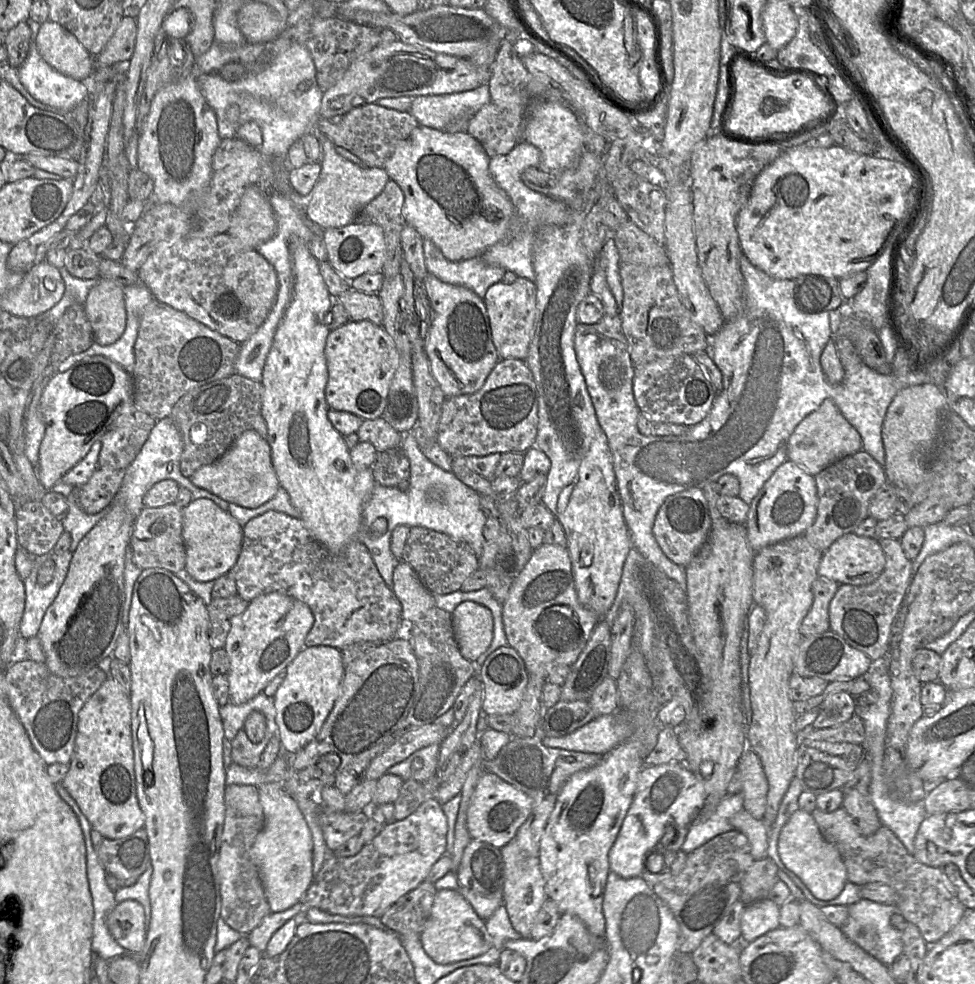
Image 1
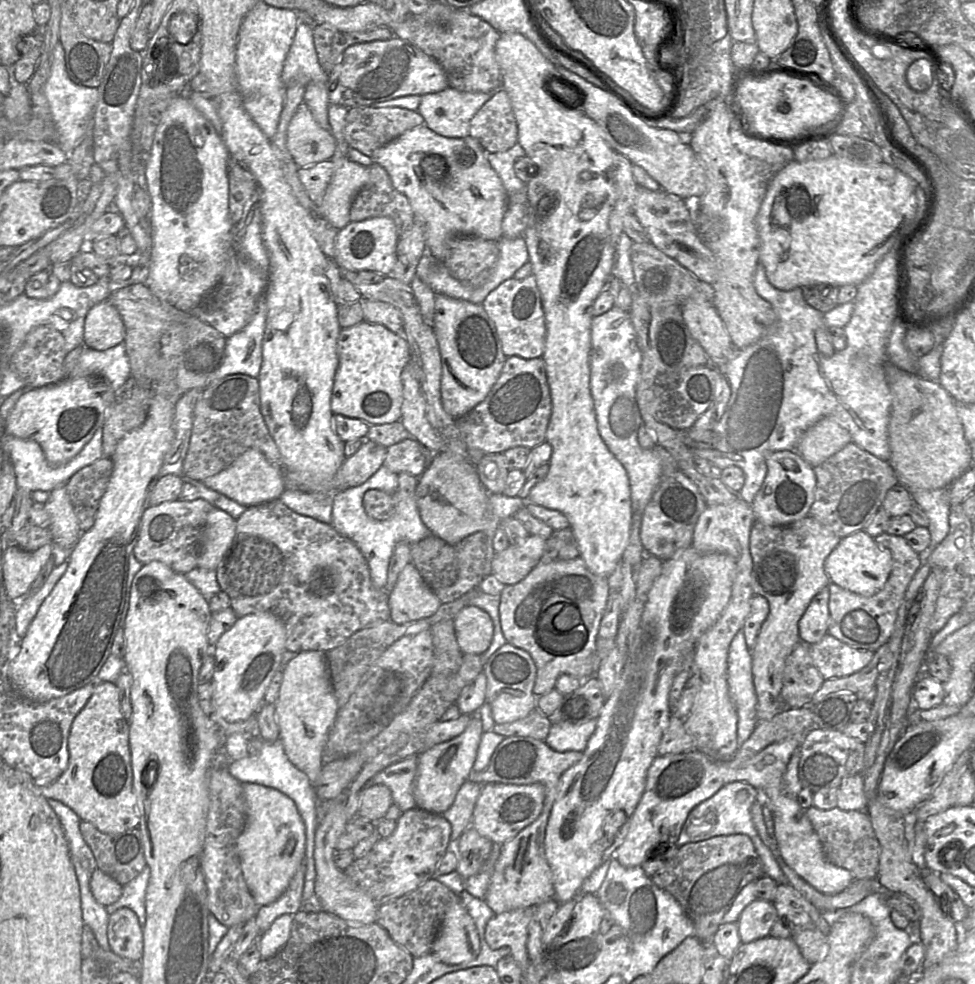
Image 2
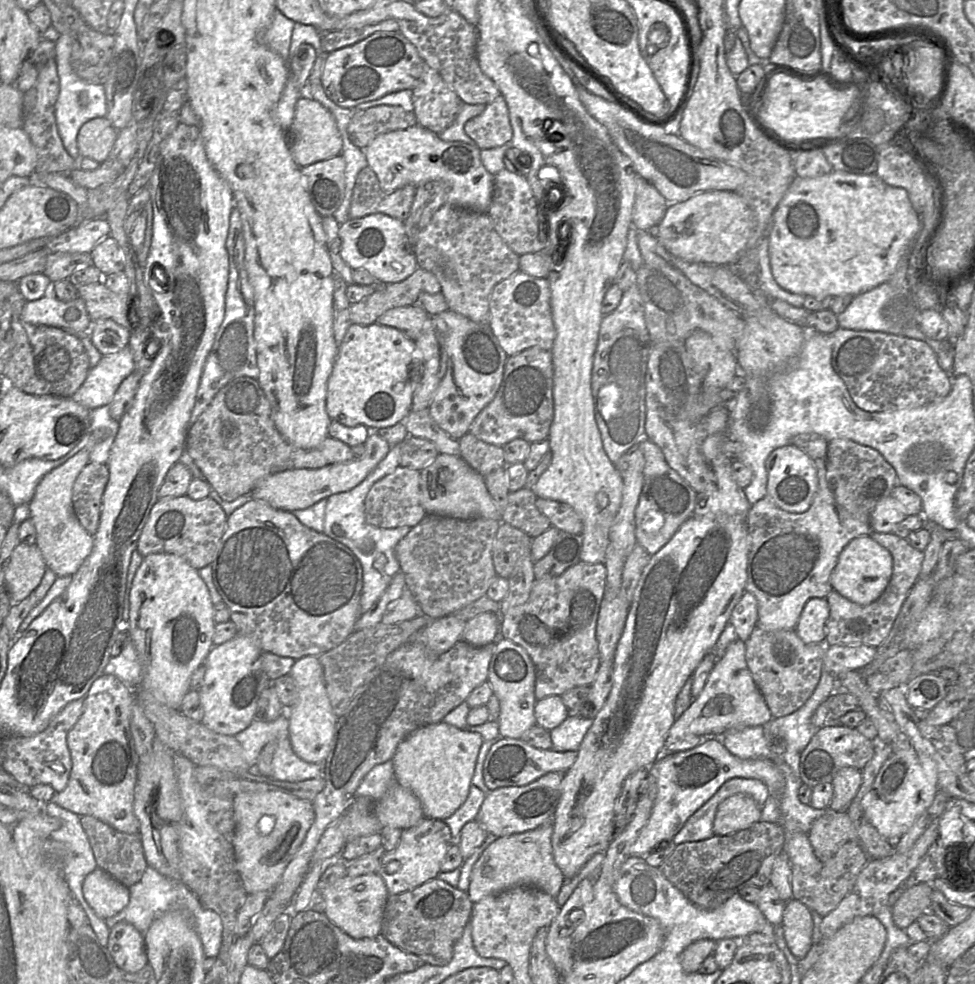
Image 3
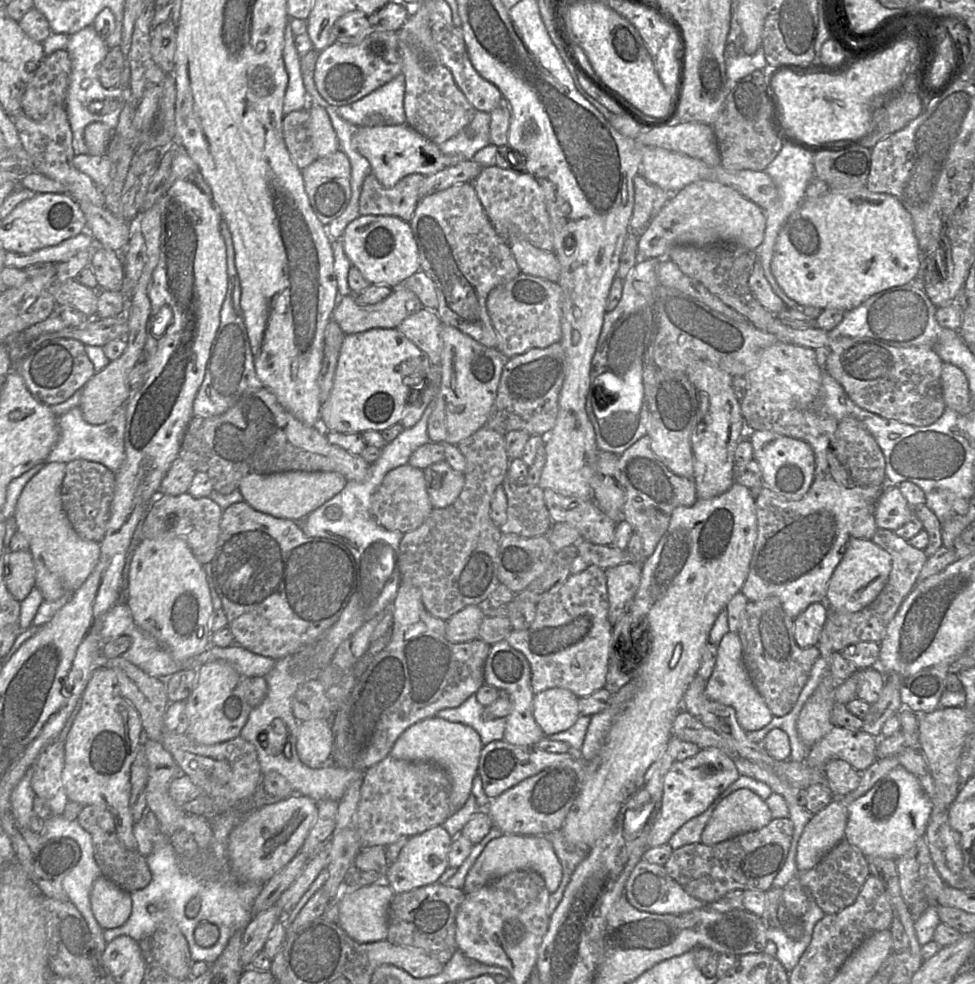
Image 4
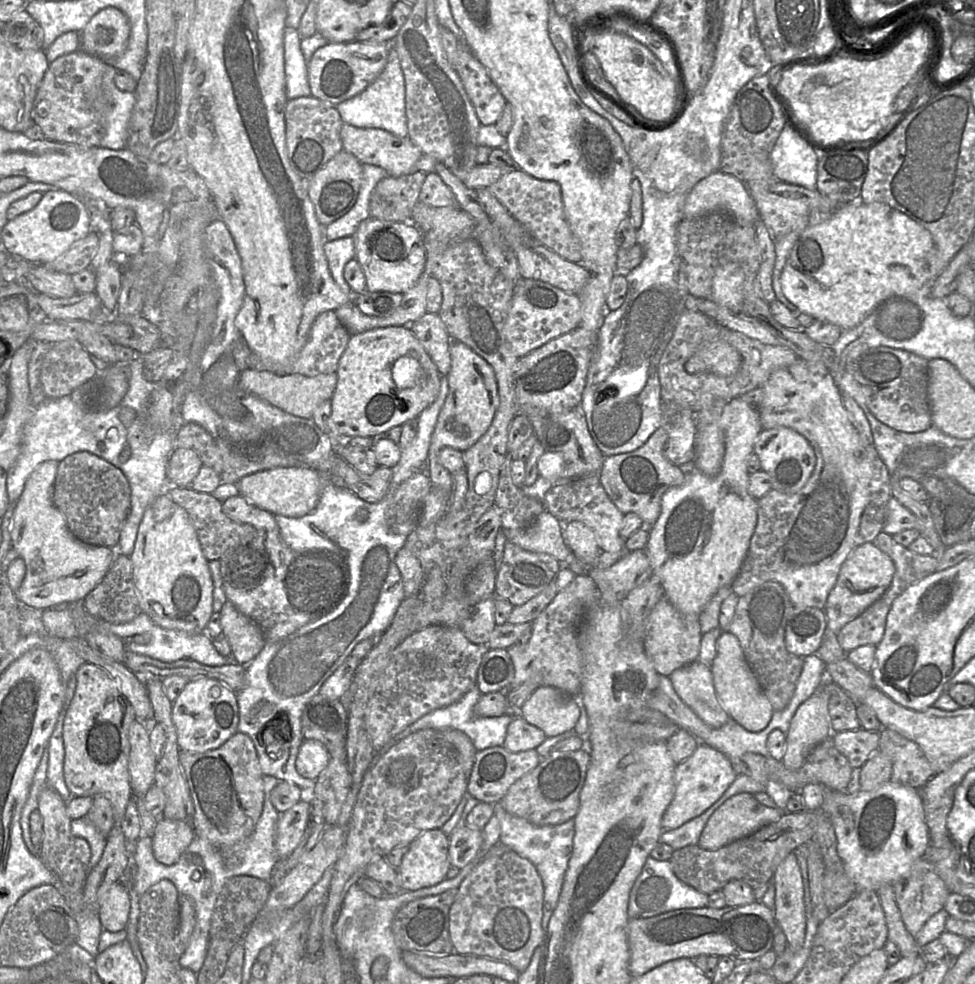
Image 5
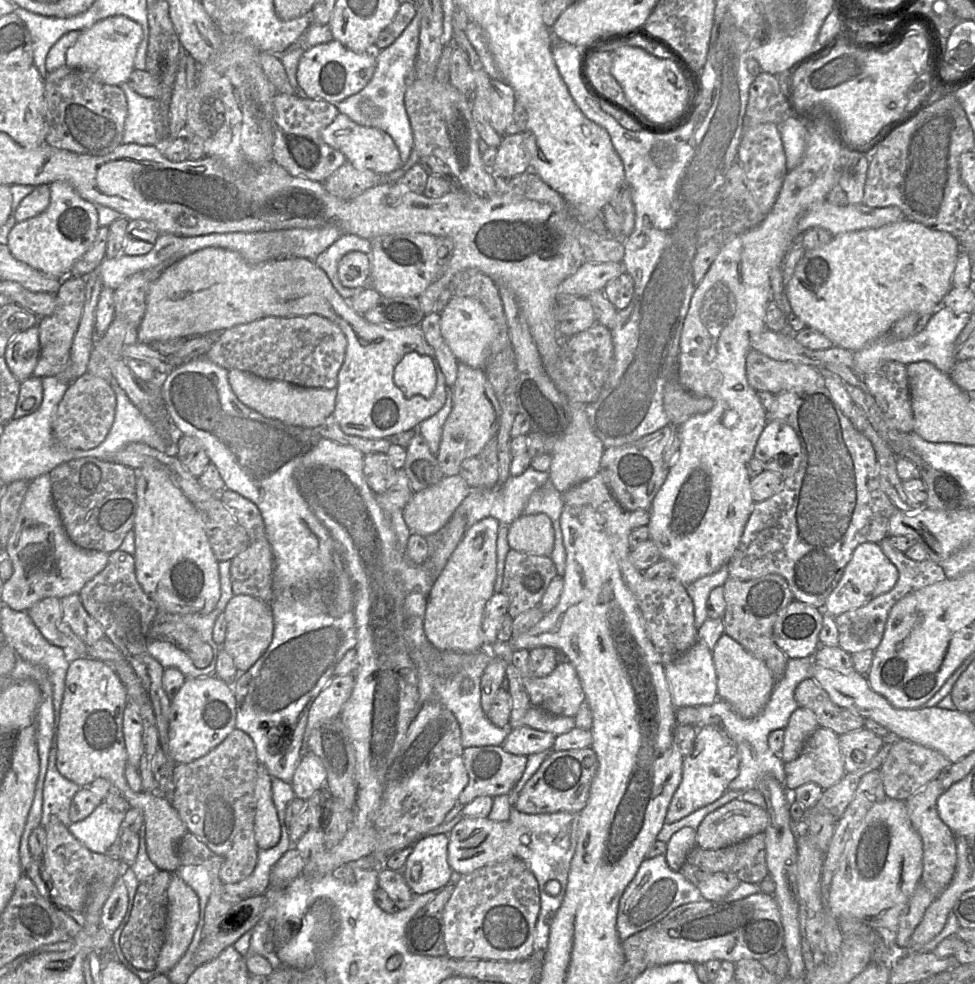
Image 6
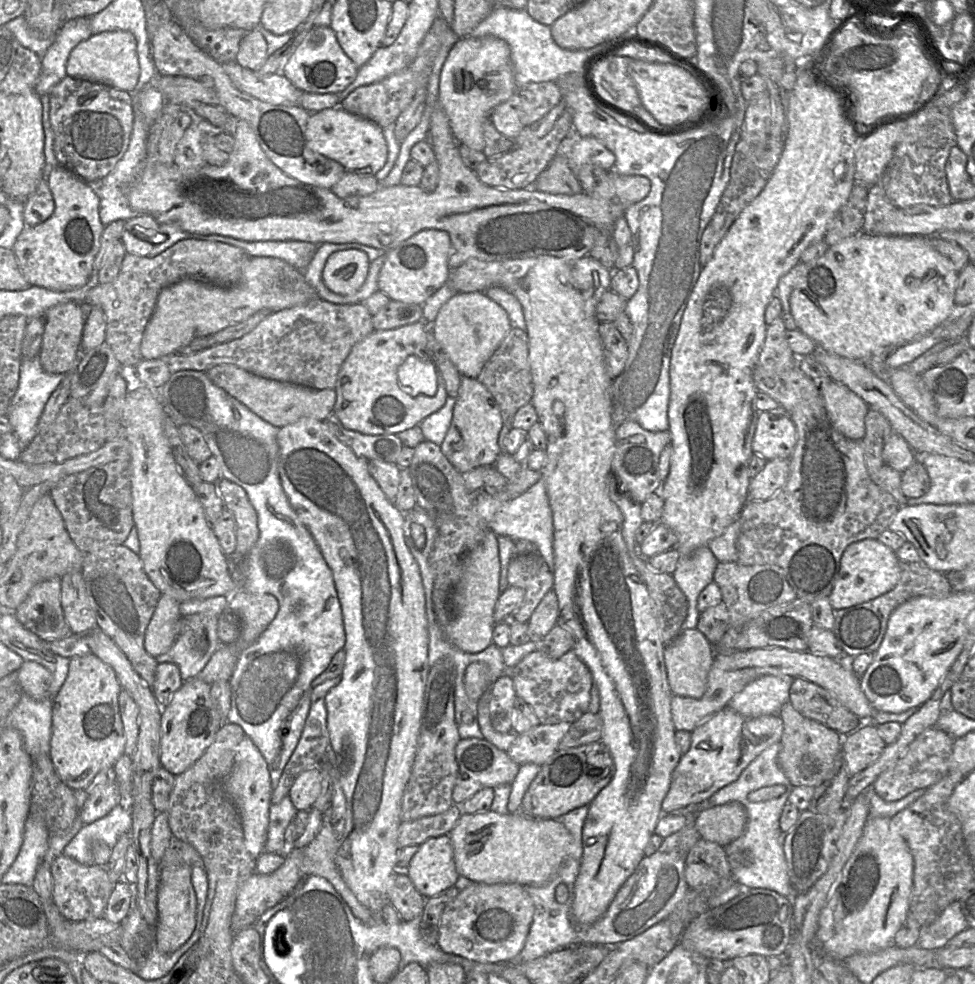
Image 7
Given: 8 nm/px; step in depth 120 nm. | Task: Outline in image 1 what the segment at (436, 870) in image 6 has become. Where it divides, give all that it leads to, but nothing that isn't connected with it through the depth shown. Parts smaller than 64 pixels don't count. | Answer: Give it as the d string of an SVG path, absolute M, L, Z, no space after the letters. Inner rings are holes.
M435 798L428 799L408 817L385 825L379 834L354 856L338 857L333 853L329 854L303 897L303 908L313 907L342 916L380 918L391 905L426 880L433 864L446 854L446 837L447 819L442 804Z

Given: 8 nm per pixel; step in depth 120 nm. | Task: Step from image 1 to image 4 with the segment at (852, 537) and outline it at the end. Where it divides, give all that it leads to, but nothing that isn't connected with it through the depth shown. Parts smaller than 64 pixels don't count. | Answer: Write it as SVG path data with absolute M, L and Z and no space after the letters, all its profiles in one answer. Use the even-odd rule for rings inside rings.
M852 539L828 583L829 609L857 612L873 602L882 591L892 569L891 555L872 539Z

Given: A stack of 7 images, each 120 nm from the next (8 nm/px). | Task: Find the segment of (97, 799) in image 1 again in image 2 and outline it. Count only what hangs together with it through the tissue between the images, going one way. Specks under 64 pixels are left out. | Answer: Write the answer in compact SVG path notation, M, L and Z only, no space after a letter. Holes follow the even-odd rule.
M98 681L86 705L77 714L68 737L69 764L58 781L48 787L38 787L33 781L23 781L32 791L40 791L41 796L55 799L71 808L81 820L90 822L105 834L121 834L138 828L140 819L133 792L133 771L129 747L129 724L123 715L119 689L112 682Z

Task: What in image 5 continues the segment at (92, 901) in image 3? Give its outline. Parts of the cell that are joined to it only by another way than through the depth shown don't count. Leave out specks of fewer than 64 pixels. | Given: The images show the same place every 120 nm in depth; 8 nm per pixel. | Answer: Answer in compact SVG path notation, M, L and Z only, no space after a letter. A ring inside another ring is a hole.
M122 883L112 885L100 899L99 919L103 930L119 932L127 926L130 913L130 896Z

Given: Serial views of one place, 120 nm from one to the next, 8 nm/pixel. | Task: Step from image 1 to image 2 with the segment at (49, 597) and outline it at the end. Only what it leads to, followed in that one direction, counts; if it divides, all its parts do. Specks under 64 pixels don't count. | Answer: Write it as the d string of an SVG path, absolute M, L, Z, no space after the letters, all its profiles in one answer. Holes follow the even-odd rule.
M69 559L54 567L42 585L42 587L33 595L27 595L18 603L16 611L14 630L18 632L19 637L22 639L35 618L40 606L45 599L50 595L57 582L64 575L68 569Z

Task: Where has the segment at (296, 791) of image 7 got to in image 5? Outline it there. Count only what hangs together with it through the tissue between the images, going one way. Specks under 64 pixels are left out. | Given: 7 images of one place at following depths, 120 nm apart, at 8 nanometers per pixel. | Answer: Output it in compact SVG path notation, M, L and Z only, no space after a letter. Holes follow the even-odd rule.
M304 739L296 759L297 772L304 778L316 780L328 766L330 755L326 746L313 739Z

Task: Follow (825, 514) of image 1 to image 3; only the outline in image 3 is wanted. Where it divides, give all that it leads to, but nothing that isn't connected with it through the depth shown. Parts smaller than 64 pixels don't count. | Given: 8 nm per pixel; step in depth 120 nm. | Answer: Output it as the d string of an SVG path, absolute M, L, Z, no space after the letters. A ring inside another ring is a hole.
M841 438L829 442L826 476L837 504L859 519L870 519L877 503L890 495L898 483L894 468L878 451Z

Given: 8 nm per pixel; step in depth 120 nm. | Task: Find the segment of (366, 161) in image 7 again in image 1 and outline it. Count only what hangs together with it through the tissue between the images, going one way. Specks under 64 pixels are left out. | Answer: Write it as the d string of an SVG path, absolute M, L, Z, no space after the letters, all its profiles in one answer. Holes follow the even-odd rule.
M419 126L396 147L384 170L404 193L403 214L407 225L415 228L423 239L431 240L446 259L455 262L480 257L512 231L513 203L491 176L489 164L490 157L483 146L467 132L448 133Z

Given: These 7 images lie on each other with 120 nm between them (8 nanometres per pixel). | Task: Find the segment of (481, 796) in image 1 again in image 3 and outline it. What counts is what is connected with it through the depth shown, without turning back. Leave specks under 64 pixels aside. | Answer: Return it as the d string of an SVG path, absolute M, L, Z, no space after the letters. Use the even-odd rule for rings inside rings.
M550 772L525 786L502 787L489 791L476 821L489 834L498 838L531 831L550 820L553 820L554 829L554 814L561 798L564 774Z

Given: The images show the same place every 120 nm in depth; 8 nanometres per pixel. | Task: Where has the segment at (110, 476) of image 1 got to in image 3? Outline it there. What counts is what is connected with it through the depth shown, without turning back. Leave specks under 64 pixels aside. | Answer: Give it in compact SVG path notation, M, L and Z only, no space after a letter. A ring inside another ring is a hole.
M89 462L73 485L72 502L75 514L83 528L92 536L98 529L102 496L108 479L106 464Z

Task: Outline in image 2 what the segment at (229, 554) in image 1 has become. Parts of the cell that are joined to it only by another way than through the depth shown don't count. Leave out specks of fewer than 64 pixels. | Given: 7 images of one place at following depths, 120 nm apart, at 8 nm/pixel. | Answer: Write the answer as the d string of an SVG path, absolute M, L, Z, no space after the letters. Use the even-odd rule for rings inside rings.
M213 507L206 518L197 561L198 568L216 570L236 534L236 520Z

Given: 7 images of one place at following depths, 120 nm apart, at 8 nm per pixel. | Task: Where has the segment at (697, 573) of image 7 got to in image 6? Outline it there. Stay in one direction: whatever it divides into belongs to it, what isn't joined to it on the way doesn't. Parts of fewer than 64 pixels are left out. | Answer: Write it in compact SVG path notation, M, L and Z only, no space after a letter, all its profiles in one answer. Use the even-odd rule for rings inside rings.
M723 566L716 572L685 586L694 605L694 623L697 630L708 618L706 604L710 592L716 587L722 587L728 577L729 571L726 566Z

